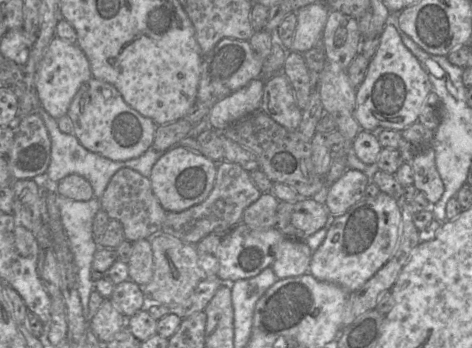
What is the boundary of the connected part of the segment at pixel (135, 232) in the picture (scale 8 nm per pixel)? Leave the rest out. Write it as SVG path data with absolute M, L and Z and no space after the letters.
M122 168L113 175L100 199L100 204L110 219L122 224L125 240L129 242L149 239L161 233L162 224L168 213L154 195L150 178L129 168Z

